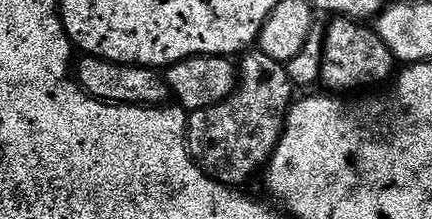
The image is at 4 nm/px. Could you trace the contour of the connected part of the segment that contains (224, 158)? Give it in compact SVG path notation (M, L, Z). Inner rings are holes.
M251 49L238 60L237 86L225 101L187 116L187 151L192 161L218 183L243 185L271 162L293 102L286 66Z

